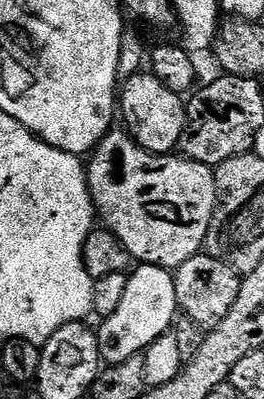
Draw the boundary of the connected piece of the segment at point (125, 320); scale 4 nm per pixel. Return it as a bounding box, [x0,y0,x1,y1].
[96,264,179,365]

